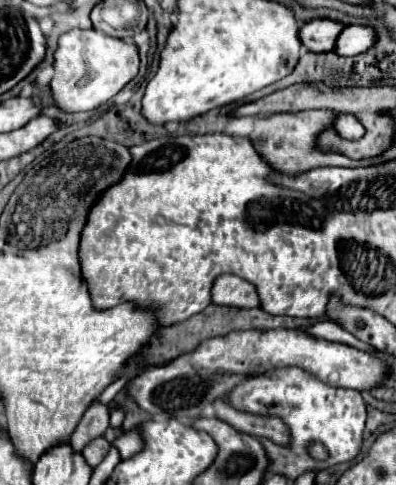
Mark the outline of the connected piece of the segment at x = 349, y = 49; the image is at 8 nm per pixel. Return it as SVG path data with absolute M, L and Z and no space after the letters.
M351 25L343 31L343 35L339 35L339 45L335 47L335 53L343 57L353 57L371 49L375 41L377 41L377 31L373 27Z

